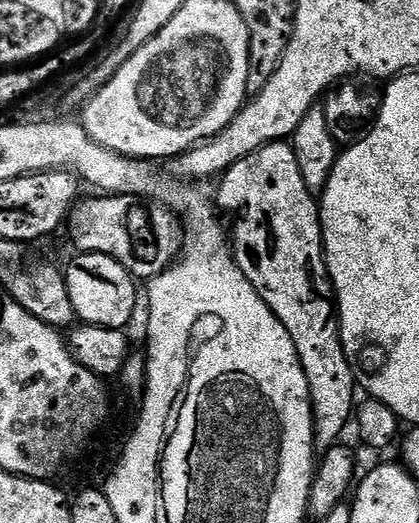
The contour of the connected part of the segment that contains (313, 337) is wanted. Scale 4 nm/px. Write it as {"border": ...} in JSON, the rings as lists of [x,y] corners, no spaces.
{"border":[[[272,141],[268,145],[264,145],[258,151],[254,151],[250,155],[246,155],[242,159],[238,159],[238,163],[234,163],[219,178],[220,190],[216,193],[215,204],[225,209],[232,216],[232,233],[230,229],[230,249],[236,259],[236,265],[244,274],[246,279],[254,287],[254,291],[258,291],[258,295],[270,307],[270,311],[274,311],[274,315],[282,323],[282,327],[286,327],[286,331],[290,331],[290,339],[294,339],[294,347],[298,351],[298,359],[302,363],[302,371],[306,371],[306,383],[310,387],[310,399],[312,400],[312,422],[316,428],[316,444],[321,450],[329,449],[332,445],[337,444],[341,440],[340,437],[344,433],[344,428],[349,428],[350,422],[354,417],[354,406],[357,404],[358,382],[352,373],[350,363],[344,354],[342,347],[342,339],[340,338],[340,314],[336,307],[336,291],[332,287],[332,280],[328,274],[328,268],[324,262],[324,232],[320,226],[320,207],[317,198],[308,190],[306,183],[302,183],[302,171],[298,171],[298,159],[294,159],[294,151],[291,144],[284,141]]]}

